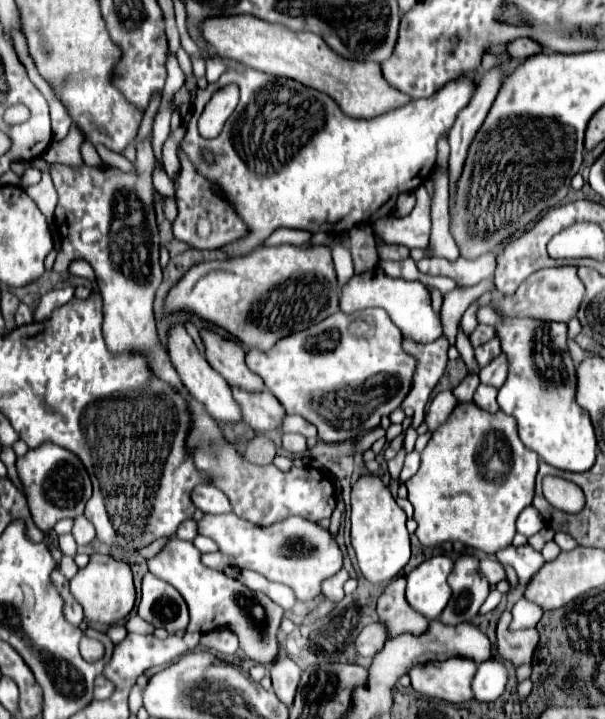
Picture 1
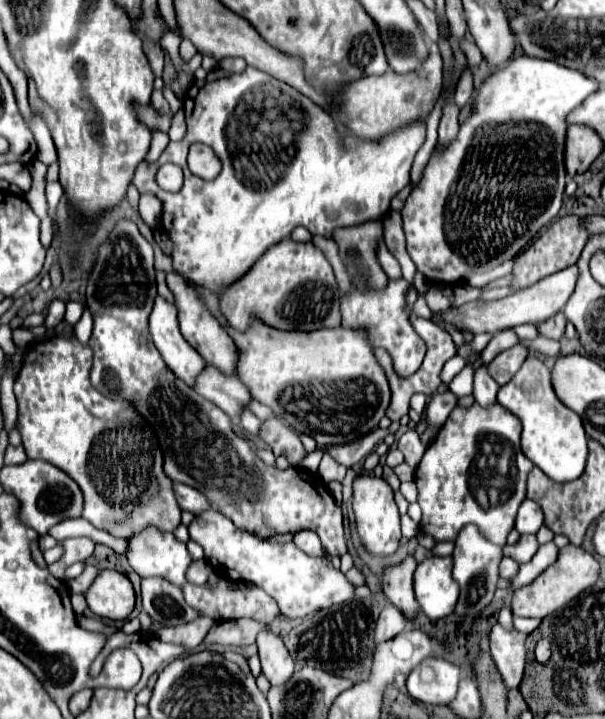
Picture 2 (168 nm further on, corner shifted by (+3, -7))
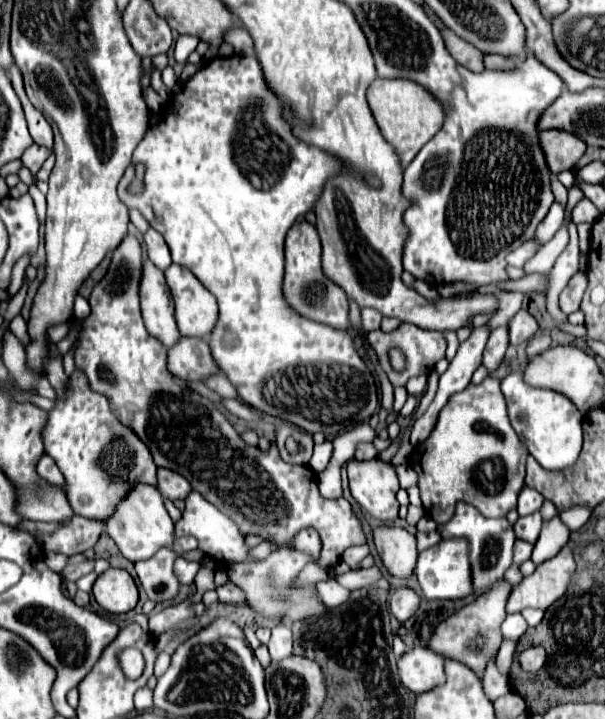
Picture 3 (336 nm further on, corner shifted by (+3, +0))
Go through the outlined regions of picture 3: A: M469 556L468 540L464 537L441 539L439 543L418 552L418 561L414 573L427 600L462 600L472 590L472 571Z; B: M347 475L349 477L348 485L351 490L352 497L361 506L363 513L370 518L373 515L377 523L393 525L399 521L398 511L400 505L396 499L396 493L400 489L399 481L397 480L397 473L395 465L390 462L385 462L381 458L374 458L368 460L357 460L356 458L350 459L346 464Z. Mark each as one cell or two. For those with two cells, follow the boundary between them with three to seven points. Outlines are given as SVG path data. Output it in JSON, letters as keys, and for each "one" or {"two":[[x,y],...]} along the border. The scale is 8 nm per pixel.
{"A":"one","B":"one"}

